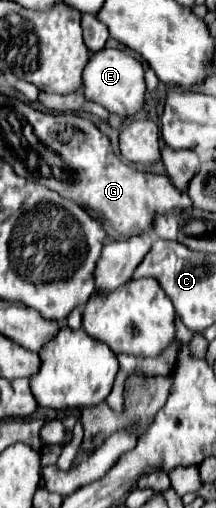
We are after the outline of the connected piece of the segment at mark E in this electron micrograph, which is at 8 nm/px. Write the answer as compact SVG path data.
M104 48L92 54L86 70L84 70L84 96L100 106L104 106L110 114L130 118L144 108L146 100L146 82L142 62L124 50Z

